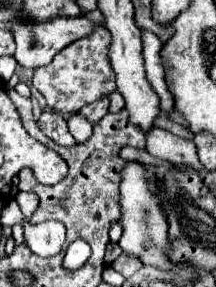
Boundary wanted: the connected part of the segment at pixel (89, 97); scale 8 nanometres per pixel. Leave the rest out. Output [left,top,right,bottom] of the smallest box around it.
[33,24,115,114]

